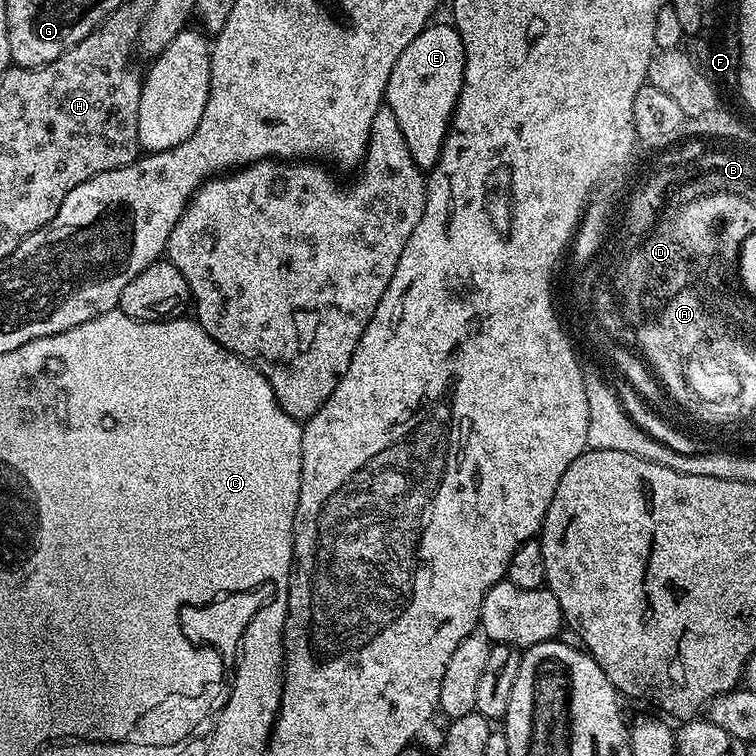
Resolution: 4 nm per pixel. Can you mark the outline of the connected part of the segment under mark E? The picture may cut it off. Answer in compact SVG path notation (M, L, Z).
M429 23L422 29L418 38L402 50L402 58L394 62L394 70L390 70L390 82L384 91L386 106L398 118L398 126L402 126L402 134L406 138L406 144L410 146L410 152L421 170L431 170L440 160L440 151L444 146L444 139L448 136L448 130L452 127L452 116L456 113L456 103L460 98L460 91L464 86L464 67L466 66L466 54L462 46L462 38L458 30L451 23Z

